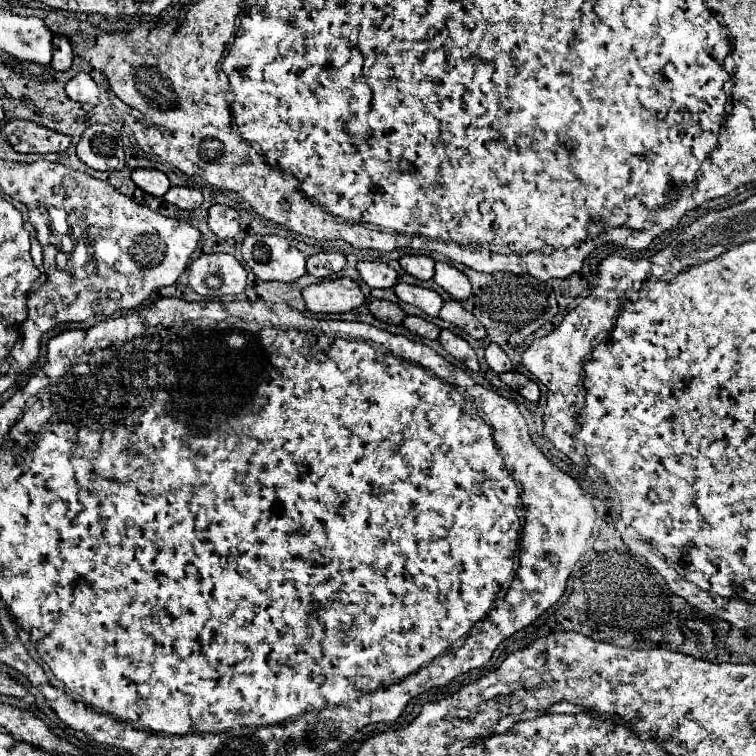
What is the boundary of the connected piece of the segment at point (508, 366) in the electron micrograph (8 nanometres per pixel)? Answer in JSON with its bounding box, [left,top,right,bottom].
[485,344,515,374]

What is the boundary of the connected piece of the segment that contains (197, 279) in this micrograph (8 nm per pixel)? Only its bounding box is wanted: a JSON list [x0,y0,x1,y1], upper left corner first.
[189,254,247,296]

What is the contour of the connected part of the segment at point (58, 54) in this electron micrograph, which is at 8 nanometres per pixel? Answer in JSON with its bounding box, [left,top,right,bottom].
[51,36,73,72]

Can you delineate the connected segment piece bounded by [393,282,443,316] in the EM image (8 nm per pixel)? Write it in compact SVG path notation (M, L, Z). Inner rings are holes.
M395 284L393 286L397 298L401 302L407 302L411 306L417 306L419 310L423 310L429 316L439 316L439 310L443 306L443 300L437 292L429 290L429 288L421 288L421 286L411 286L411 284Z

